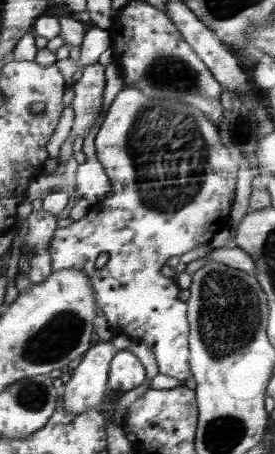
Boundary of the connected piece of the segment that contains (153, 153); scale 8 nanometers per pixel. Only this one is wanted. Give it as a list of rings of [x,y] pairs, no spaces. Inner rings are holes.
[[[124,86],[115,96],[105,114],[104,121],[97,132],[95,138],[95,156],[103,165],[109,179],[111,179],[111,194],[105,200],[92,206],[91,210],[81,219],[74,220],[69,226],[59,228],[53,232],[49,240],[49,251],[51,251],[51,270],[74,268],[86,272],[86,276],[92,280],[93,291],[96,294],[96,302],[99,309],[105,315],[109,326],[115,333],[127,335],[131,340],[143,341],[151,352],[155,354],[158,372],[167,376],[172,376],[178,381],[187,380],[191,377],[191,366],[189,364],[189,324],[188,324],[188,303],[181,300],[181,286],[178,285],[176,278],[165,278],[165,266],[169,266],[169,258],[177,258],[182,254],[189,254],[189,250],[201,245],[210,244],[222,230],[229,229],[234,225],[233,206],[237,206],[237,179],[238,170],[241,170],[237,158],[233,158],[233,150],[221,142],[221,126],[215,126],[209,122],[201,110],[189,106],[183,102],[173,102],[171,99],[147,98],[145,93],[135,87]],[[107,253],[107,263],[102,268],[96,268],[95,262],[99,254]]]

